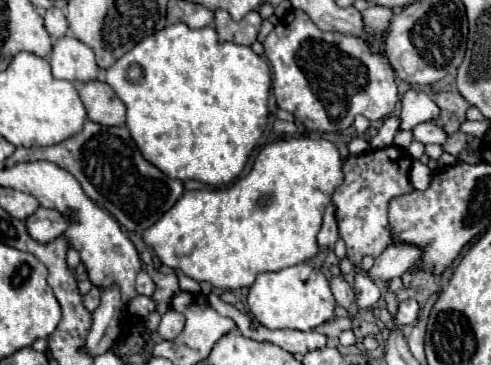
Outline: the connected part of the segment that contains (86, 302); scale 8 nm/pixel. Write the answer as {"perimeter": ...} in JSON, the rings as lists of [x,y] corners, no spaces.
{"perimeter":[[[91,288],[91,290],[83,296],[83,306],[85,306],[89,312],[93,312],[93,310],[99,306],[99,294],[101,294],[99,288]]]}

